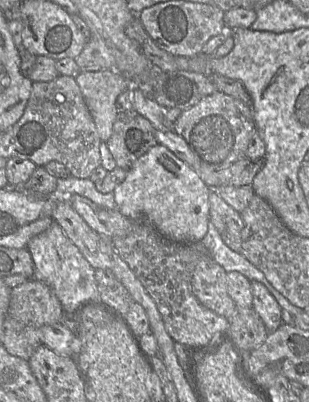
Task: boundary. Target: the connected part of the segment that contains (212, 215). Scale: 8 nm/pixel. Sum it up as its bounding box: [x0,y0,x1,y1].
[209,190,244,253]

